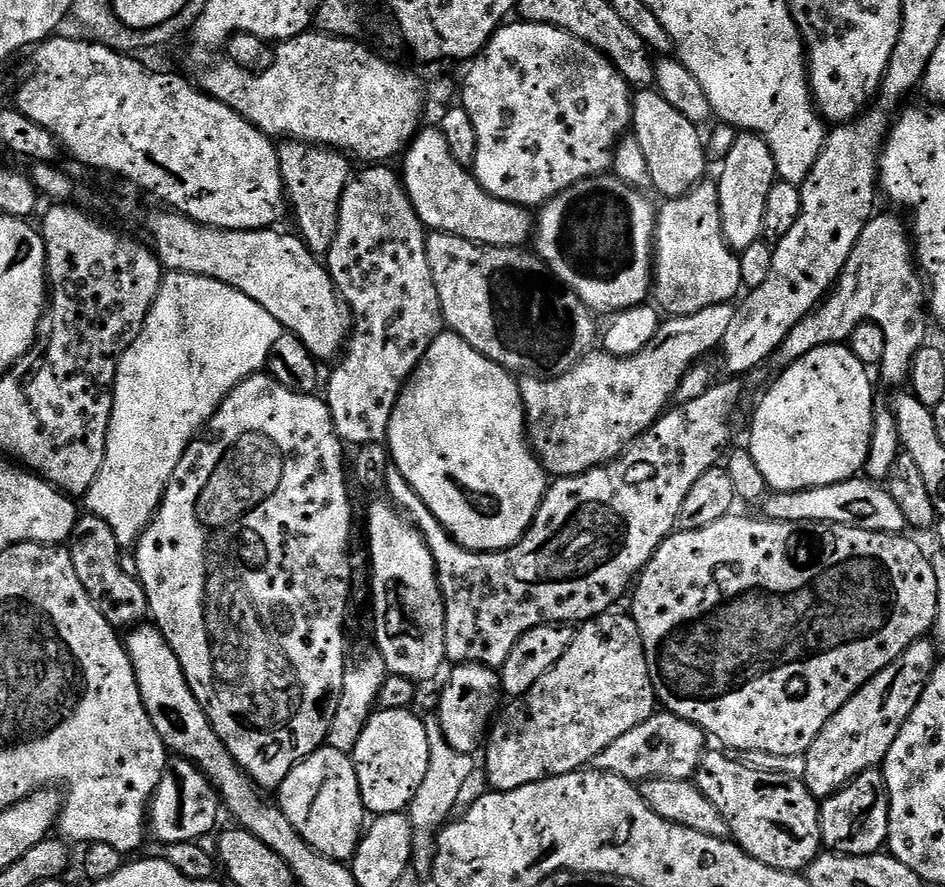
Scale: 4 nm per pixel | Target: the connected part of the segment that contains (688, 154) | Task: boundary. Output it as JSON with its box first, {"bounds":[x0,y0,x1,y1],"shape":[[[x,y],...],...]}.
{"bounds":[630,90,708,198],"shape":[[[640,90],[632,97],[632,123],[630,125],[631,135],[638,138],[638,146],[646,153],[646,162],[650,165],[650,178],[652,188],[661,192],[661,197],[671,198],[673,196],[685,196],[695,184],[705,179],[704,171],[708,168],[708,160],[704,157],[704,140],[700,137],[701,129],[692,124],[662,94],[655,90]]]}

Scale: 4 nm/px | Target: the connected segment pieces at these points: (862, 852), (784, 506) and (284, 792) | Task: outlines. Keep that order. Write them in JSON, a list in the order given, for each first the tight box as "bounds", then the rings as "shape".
[{"bounds":[820,767,888,856],"shape":[[[879,767],[866,769],[821,803],[820,838],[825,849],[841,856],[875,856],[885,847],[888,839],[888,791]]]},{"bounds":[763,478,905,532],"shape":[[[853,478],[834,482],[830,486],[807,488],[797,492],[772,492],[763,501],[763,515],[769,520],[789,520],[799,524],[845,524],[848,528],[870,530],[871,532],[905,531],[904,515],[898,510],[898,502],[890,498],[883,483],[867,478]]]},{"bounds":[278,746,366,861],"shape":[[[327,746],[320,748],[307,756],[303,762],[296,764],[294,770],[290,770],[288,777],[280,783],[278,795],[278,806],[286,814],[286,818],[290,818],[290,826],[294,826],[298,834],[302,834],[302,838],[311,848],[331,860],[351,861],[366,827],[366,809],[358,786],[358,774],[349,753],[339,752]]]}]

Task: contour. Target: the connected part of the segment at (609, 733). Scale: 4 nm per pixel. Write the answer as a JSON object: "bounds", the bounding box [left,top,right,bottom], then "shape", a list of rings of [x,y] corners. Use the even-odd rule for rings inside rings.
{"bounds":[482,610,657,791],"shape":[[[609,610],[592,620],[583,621],[579,625],[580,632],[578,628],[562,658],[558,658],[558,662],[554,662],[554,666],[550,666],[550,670],[546,670],[546,674],[526,690],[526,694],[509,699],[508,705],[503,705],[487,733],[488,745],[485,743],[482,748],[482,769],[491,791],[518,790],[534,782],[587,769],[596,756],[610,746],[610,742],[618,742],[622,734],[630,734],[634,726],[646,722],[657,711],[656,691],[650,682],[638,626],[631,615],[624,613],[623,616],[616,611]]]}

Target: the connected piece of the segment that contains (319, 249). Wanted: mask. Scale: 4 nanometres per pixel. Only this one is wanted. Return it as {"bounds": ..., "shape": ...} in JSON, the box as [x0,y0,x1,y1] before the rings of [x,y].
{"bounds":[276,138,354,257],"shape":[[[291,138],[285,139],[277,147],[276,153],[286,204],[290,209],[290,216],[296,219],[295,231],[316,257],[323,257],[330,250],[330,246],[334,246],[334,238],[338,234],[342,194],[354,175],[354,168],[348,165],[349,157],[339,150],[309,146]]]}

